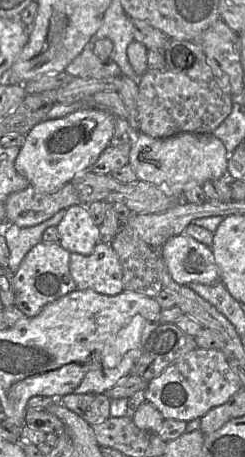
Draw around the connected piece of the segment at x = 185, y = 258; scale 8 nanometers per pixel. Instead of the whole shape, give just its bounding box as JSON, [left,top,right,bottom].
[159,235,220,285]

